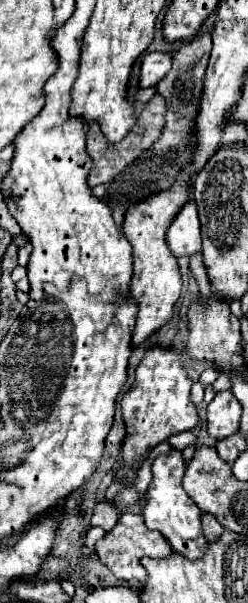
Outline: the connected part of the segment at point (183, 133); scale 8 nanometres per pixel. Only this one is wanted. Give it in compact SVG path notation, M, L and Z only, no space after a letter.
M209 33L195 35L191 41L179 45L179 49L173 55L171 71L161 79L161 83L157 83L157 93L163 95L167 101L165 129L161 133L159 141L151 149L147 149L137 161L133 161L121 175L117 175L113 179L113 183L109 183L109 191L103 197L113 209L113 219L117 223L117 227L121 227L125 211L129 209L129 203L133 205L135 201L141 201L143 197L147 197L151 193L169 189L177 177L177 171L181 171L189 163L189 159L191 159L189 149L193 149L193 145L189 145L189 143L193 143L189 139L189 133L193 133L193 123L195 123L197 107L201 101L203 75L205 75L205 69L209 63L209 55L211 55L211 35Z

